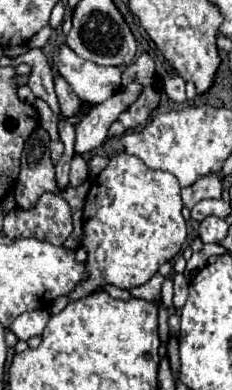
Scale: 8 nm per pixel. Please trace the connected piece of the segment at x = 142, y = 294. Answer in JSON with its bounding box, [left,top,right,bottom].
[128,272,164,302]

